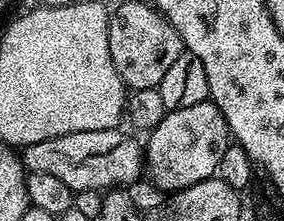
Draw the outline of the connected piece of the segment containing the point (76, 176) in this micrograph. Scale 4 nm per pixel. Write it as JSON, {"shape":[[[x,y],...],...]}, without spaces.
{"shape":[[[121,128],[105,129],[104,131],[72,131],[72,135],[56,135],[56,139],[44,139],[44,143],[32,143],[25,146],[21,150],[20,156],[23,165],[26,166],[27,173],[35,173],[36,171],[44,171],[48,175],[52,175],[55,179],[60,179],[64,183],[68,183],[68,187],[73,189],[75,193],[80,191],[92,191],[97,189],[99,191],[109,191],[119,187],[130,187],[130,184],[137,179],[138,176],[143,176],[144,173],[144,145],[141,140],[137,141],[134,137],[129,137],[128,134],[122,133]]]}

